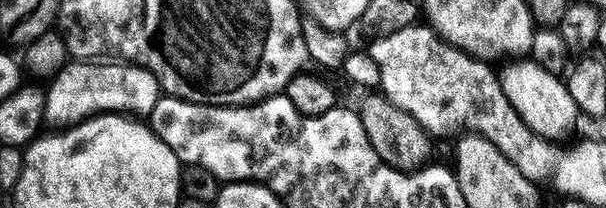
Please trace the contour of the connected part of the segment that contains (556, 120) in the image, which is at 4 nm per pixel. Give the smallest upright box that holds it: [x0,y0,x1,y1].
[498,59,578,139]

